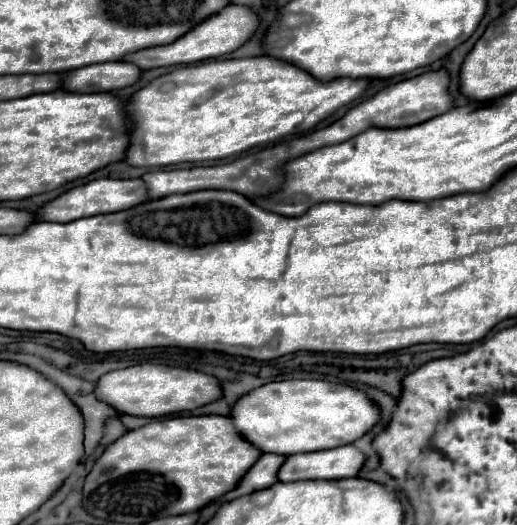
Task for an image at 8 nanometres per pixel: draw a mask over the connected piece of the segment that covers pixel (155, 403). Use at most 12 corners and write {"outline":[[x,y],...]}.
{"outline":[[143,363],[101,375],[95,397],[161,417],[221,397],[215,377]]}

